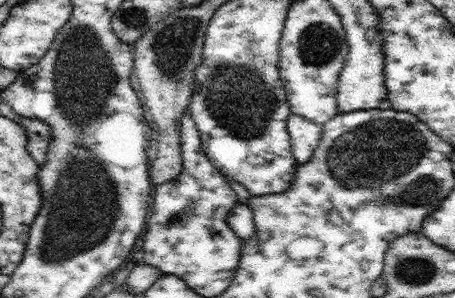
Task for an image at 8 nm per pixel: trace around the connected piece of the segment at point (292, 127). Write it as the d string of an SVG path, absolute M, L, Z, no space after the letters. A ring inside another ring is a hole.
M293 113L288 117L286 126L293 157L299 165L309 162L320 142L321 126Z

